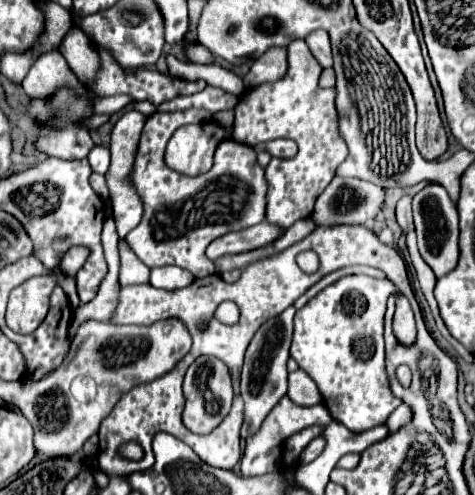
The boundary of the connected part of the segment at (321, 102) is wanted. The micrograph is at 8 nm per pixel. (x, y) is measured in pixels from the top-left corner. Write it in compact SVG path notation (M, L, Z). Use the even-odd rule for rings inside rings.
M302 39L292 41L288 45L286 77L276 83L264 83L246 91L244 99L236 105L234 139L238 143L256 145L286 137L298 145L298 155L294 159L272 159L266 169L270 187L266 215L272 211L272 207L278 207L278 211L272 211L266 221L272 221L282 229L288 229L298 219L310 217L318 193L322 193L324 187L332 181L336 167L348 155L348 147L340 137L336 123L336 91L322 89L318 85L320 73L322 67L312 57L308 45Z

